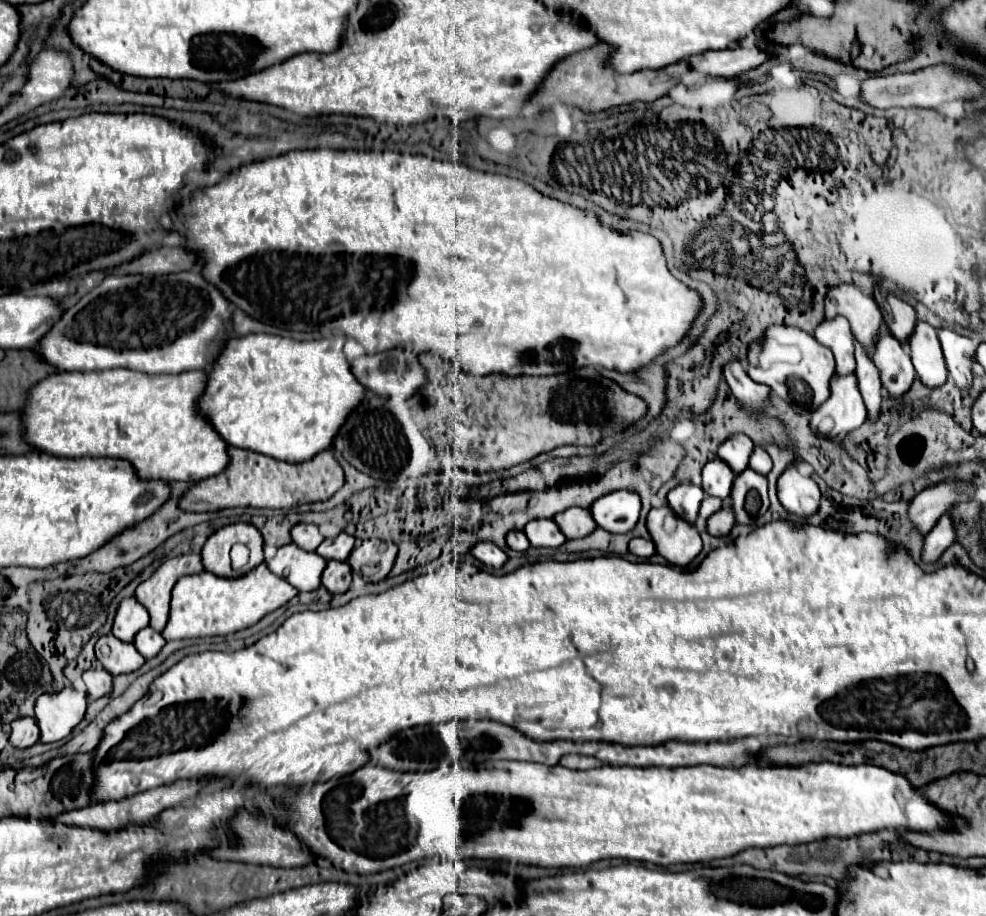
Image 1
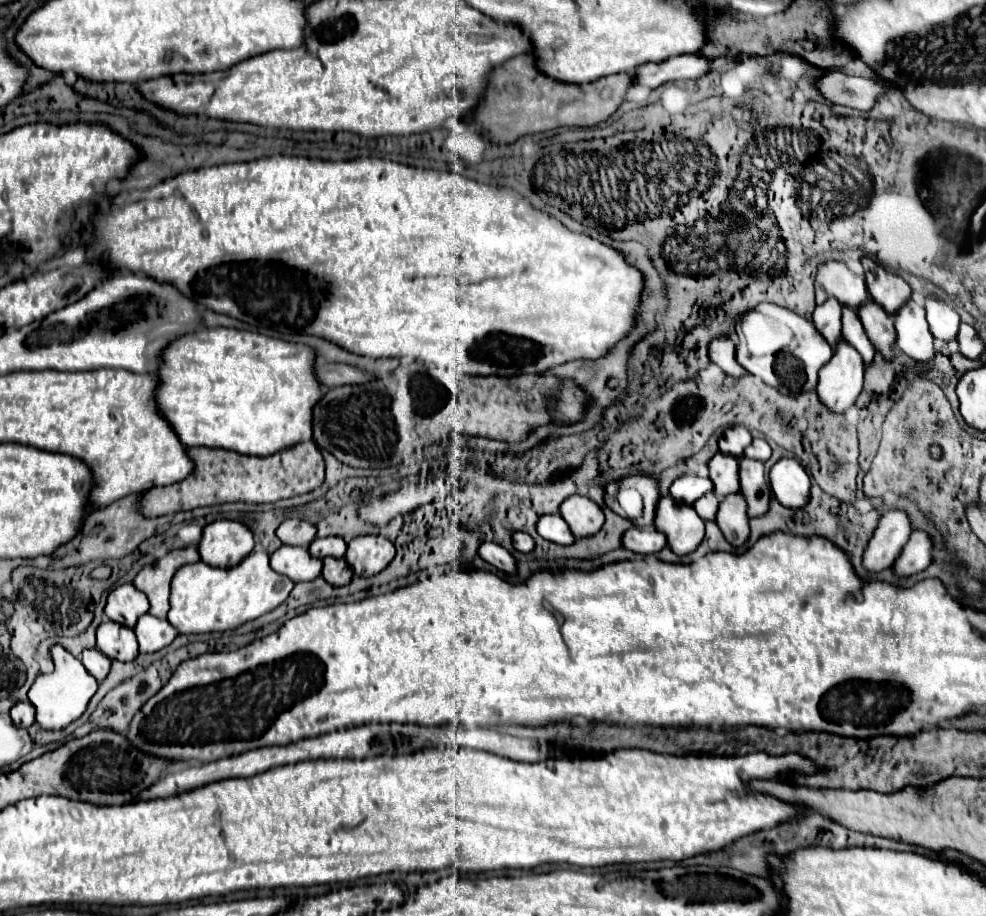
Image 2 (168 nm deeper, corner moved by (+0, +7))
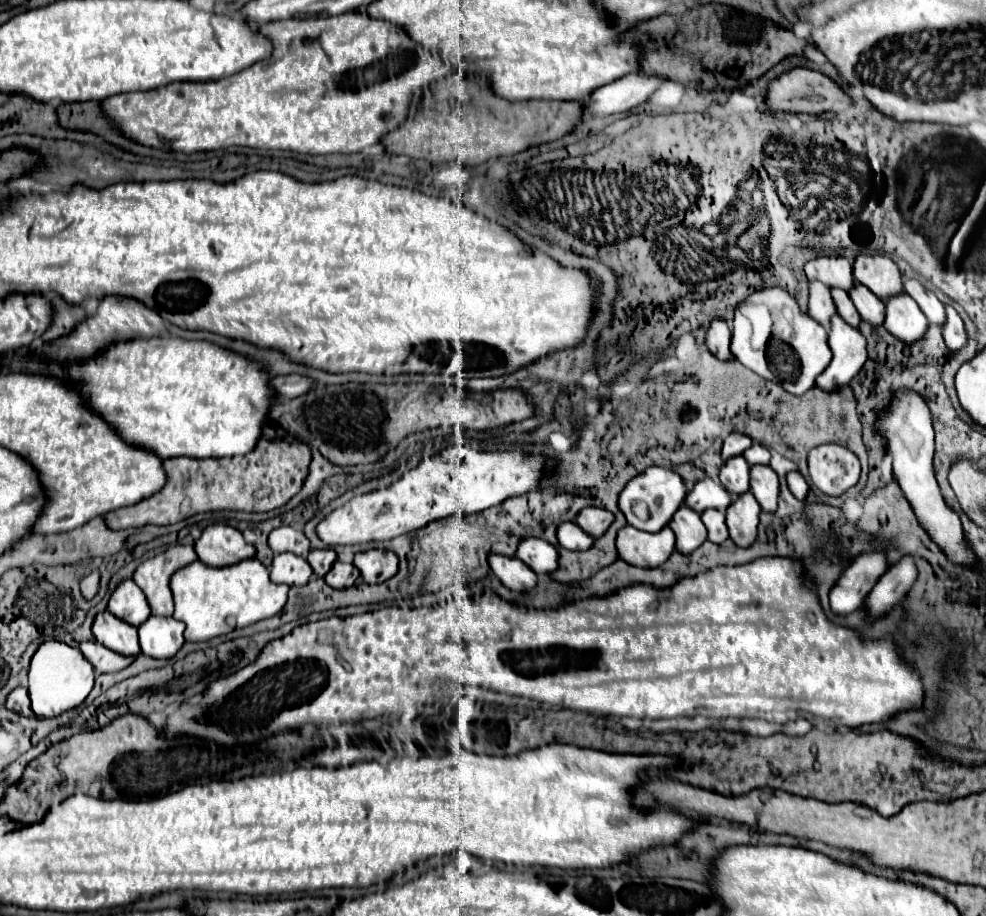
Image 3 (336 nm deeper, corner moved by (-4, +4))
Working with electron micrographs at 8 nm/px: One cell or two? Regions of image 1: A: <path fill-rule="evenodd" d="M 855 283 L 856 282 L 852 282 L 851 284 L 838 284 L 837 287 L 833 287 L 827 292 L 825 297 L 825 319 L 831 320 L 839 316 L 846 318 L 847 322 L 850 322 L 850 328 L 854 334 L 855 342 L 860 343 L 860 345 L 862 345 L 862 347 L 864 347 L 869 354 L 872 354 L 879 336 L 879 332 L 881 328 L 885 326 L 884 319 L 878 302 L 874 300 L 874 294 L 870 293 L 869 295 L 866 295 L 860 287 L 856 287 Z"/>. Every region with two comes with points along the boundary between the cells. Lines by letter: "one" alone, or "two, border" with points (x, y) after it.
A: one

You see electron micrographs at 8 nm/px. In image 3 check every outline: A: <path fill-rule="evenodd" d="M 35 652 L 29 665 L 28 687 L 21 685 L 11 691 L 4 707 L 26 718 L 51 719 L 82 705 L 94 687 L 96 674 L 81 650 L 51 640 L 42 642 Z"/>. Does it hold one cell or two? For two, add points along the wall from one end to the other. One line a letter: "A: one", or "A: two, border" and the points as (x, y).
A: two, border (28, 687), (26, 689), (34, 715)

